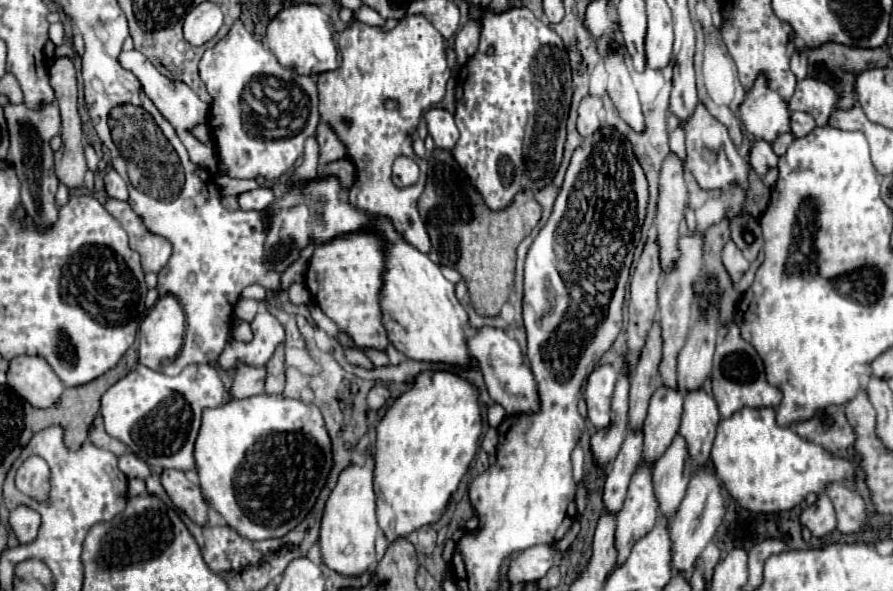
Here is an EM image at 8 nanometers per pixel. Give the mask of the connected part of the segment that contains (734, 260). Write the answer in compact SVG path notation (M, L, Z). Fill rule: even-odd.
M729 240L723 248L723 264L731 276L731 280L737 284L741 280L741 276L749 270L749 262L745 260L743 252L735 246L733 240Z

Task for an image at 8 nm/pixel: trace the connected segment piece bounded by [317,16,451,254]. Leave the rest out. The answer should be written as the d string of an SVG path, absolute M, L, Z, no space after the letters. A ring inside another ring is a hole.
M407 16L391 32L355 20L339 34L337 44L343 62L337 70L319 74L319 112L321 120L329 124L343 142L347 158L357 168L357 180L349 190L349 202L361 212L387 216L405 242L429 254L431 240L417 212L417 198L425 186L427 162L413 152L413 134L423 112L445 96L445 84L451 78L447 66L449 40L445 40L427 18ZM387 100L395 100L397 106L391 110L385 108ZM343 120L351 120L351 126L345 126ZM397 156L409 156L419 164L421 176L417 184L407 188L397 188L393 184L391 166Z

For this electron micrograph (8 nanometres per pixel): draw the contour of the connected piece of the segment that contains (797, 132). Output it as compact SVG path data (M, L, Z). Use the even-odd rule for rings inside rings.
M793 112L791 114L791 132L793 136L807 136L815 128L815 120L807 112Z

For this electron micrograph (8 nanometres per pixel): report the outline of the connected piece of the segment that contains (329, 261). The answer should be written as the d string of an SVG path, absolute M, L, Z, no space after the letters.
M347 232L329 242L317 244L305 274L305 286L311 292L311 298L323 310L323 314L337 324L339 332L347 334L359 348L381 352L385 352L389 346L381 310L381 290L385 284L383 276L387 270L385 252L387 240L381 232Z

